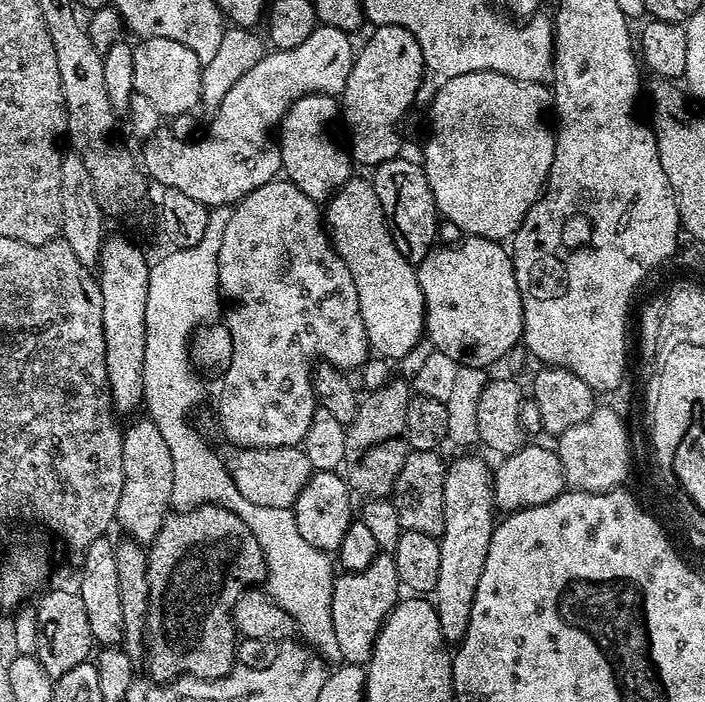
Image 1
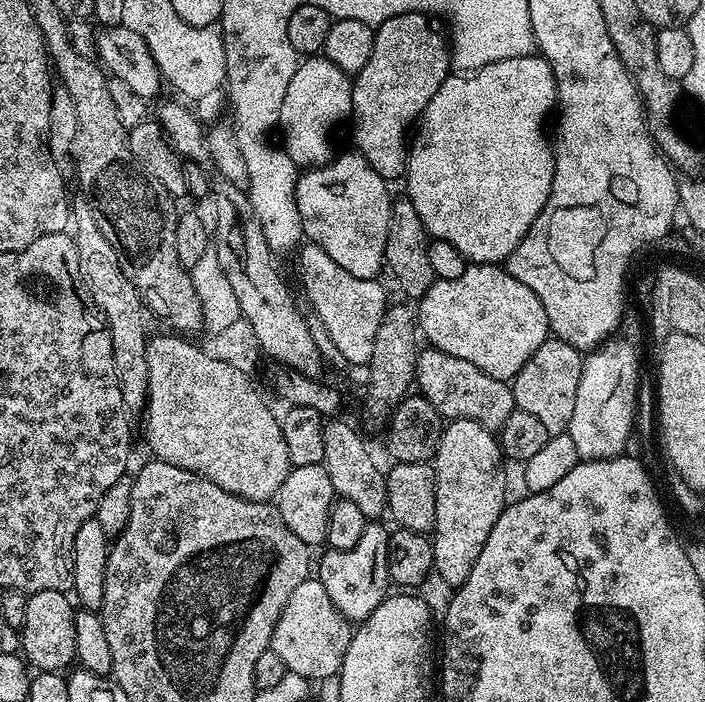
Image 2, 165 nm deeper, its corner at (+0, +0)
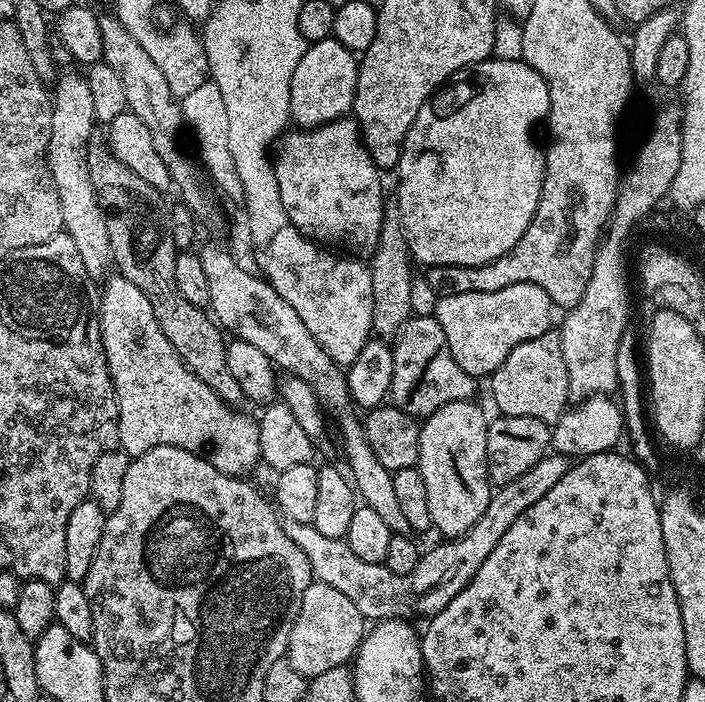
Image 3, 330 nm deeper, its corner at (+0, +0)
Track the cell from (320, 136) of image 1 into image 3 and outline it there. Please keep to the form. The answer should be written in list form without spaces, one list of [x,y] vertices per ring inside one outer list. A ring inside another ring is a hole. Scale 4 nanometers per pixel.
[[[331,38],[308,44],[305,49],[300,61],[291,65],[291,123],[301,128],[317,128],[335,120],[345,119],[352,112],[352,103],[356,97],[357,53]]]

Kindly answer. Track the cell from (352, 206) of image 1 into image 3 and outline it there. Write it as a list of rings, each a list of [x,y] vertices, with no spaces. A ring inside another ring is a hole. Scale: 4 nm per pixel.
[[[345,118],[317,128],[297,127],[285,131],[275,145],[272,170],[274,178],[278,180],[278,194],[282,198],[282,210],[286,210],[289,224],[318,245],[331,246],[356,258],[371,257],[378,246],[386,201],[384,188],[380,185],[381,169],[372,161],[355,119]]]

